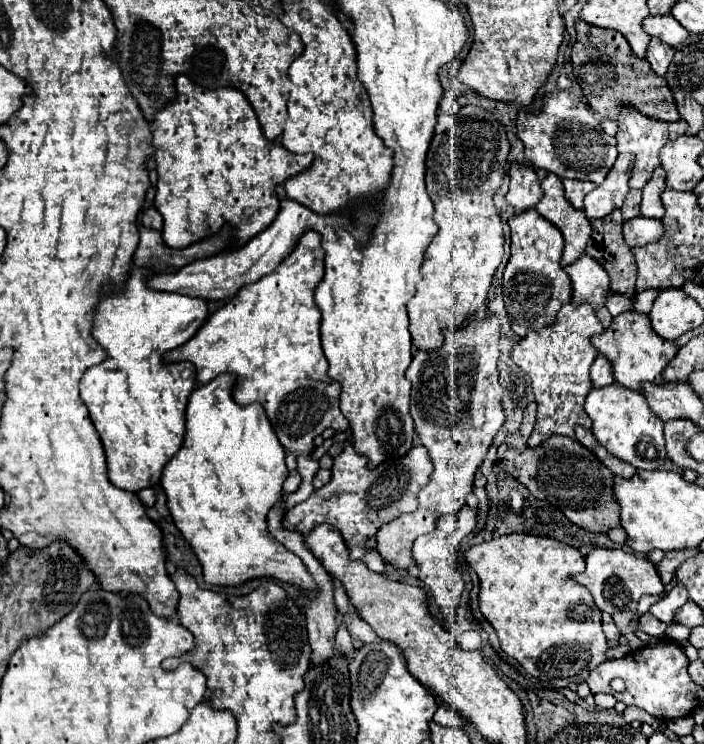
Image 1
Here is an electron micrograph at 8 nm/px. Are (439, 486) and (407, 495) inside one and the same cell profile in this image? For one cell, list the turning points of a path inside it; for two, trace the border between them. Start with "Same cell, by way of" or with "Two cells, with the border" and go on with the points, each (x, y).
Two cells, with the border (385, 562), (376, 549), (377, 532), (382, 525), (418, 508), (420, 489), (429, 483), (430, 475), (433, 471), (433, 463), (427, 449), (417, 440)

